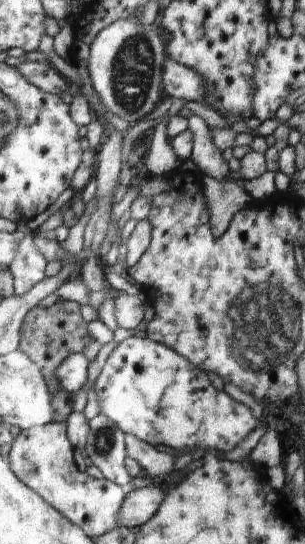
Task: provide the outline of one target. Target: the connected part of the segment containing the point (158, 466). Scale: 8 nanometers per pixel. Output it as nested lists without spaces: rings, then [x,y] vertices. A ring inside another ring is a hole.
[[[125,434],[126,453],[134,458],[141,469],[146,469],[150,478],[166,473],[174,473],[174,456],[160,452],[153,445],[140,441],[137,437]]]

